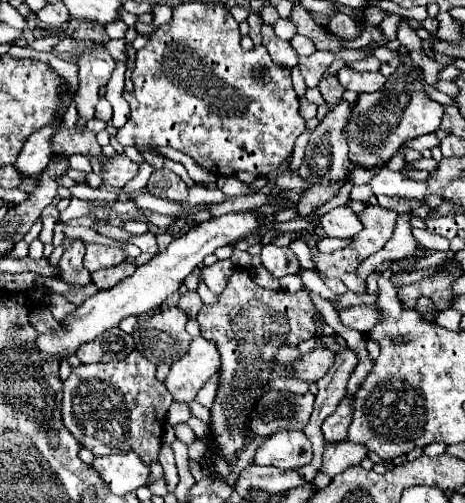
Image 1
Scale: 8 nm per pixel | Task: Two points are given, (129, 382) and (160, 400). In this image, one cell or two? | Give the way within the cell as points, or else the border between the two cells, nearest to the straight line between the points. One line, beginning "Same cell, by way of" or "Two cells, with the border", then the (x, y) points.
Same cell, by way of (145, 388)

